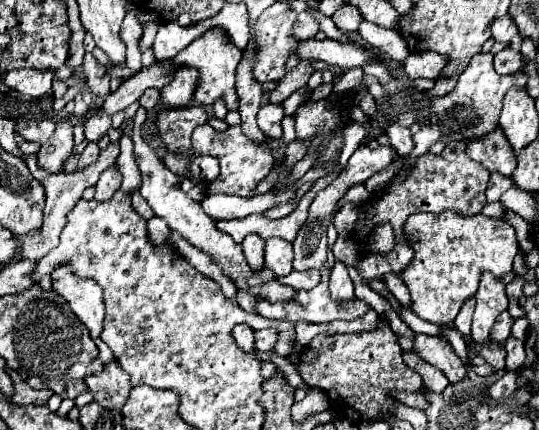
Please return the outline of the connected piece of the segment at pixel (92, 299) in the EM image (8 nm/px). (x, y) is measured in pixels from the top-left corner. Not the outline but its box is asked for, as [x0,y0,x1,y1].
[52,263,104,339]

